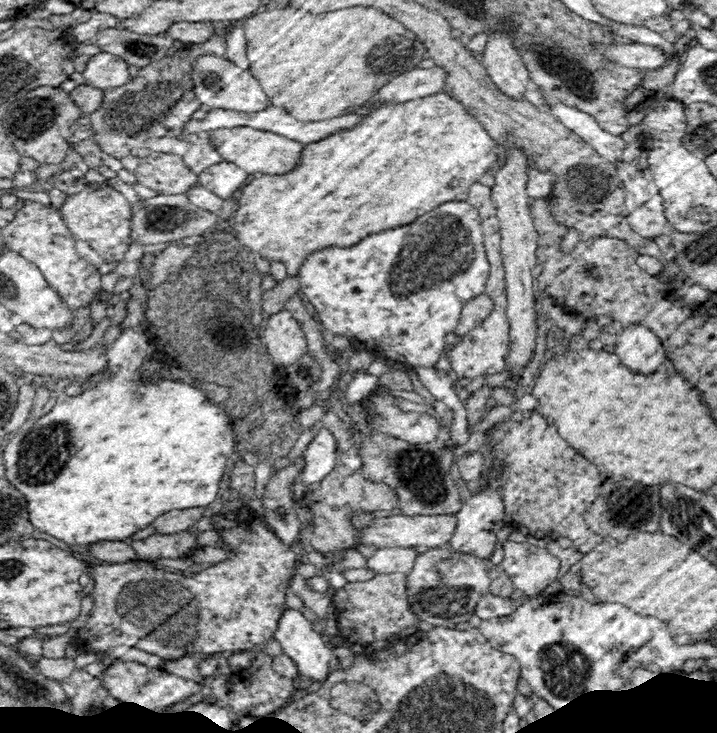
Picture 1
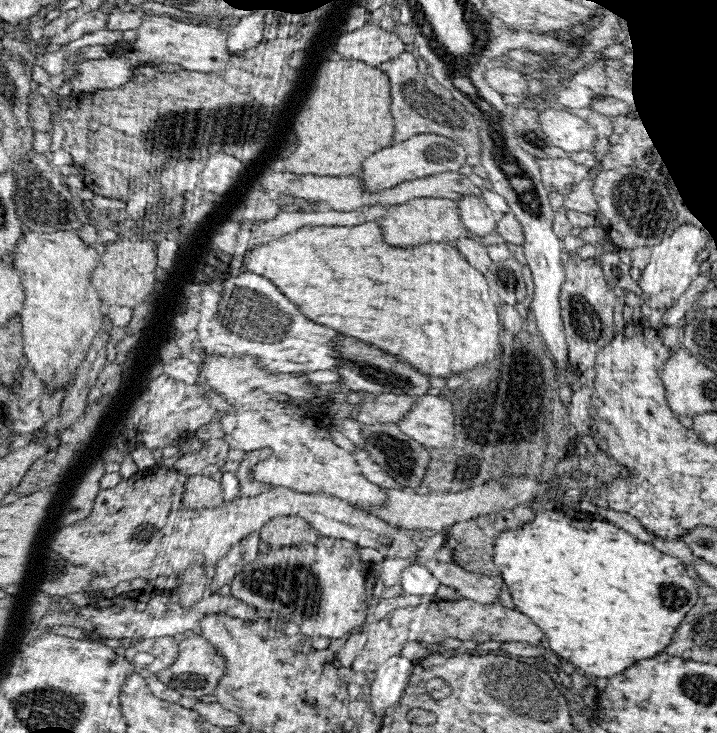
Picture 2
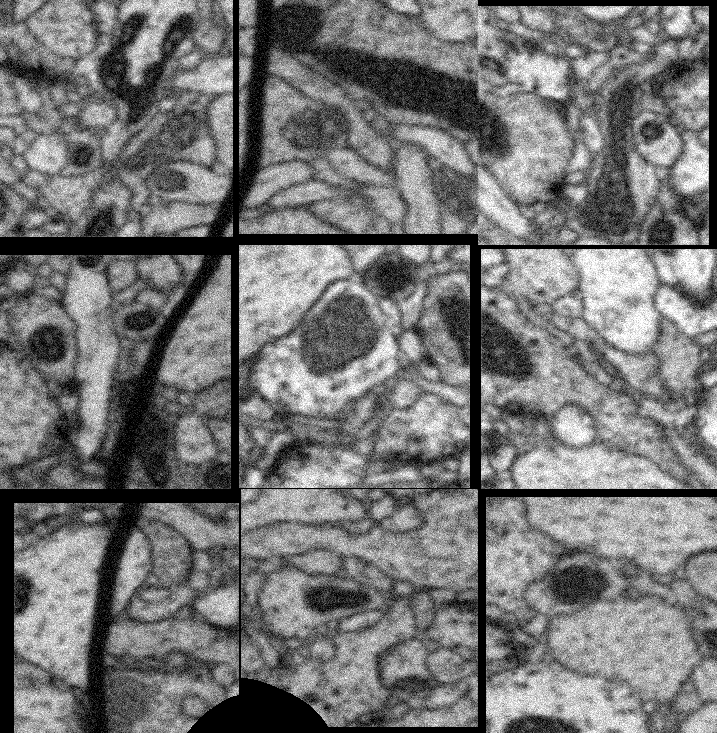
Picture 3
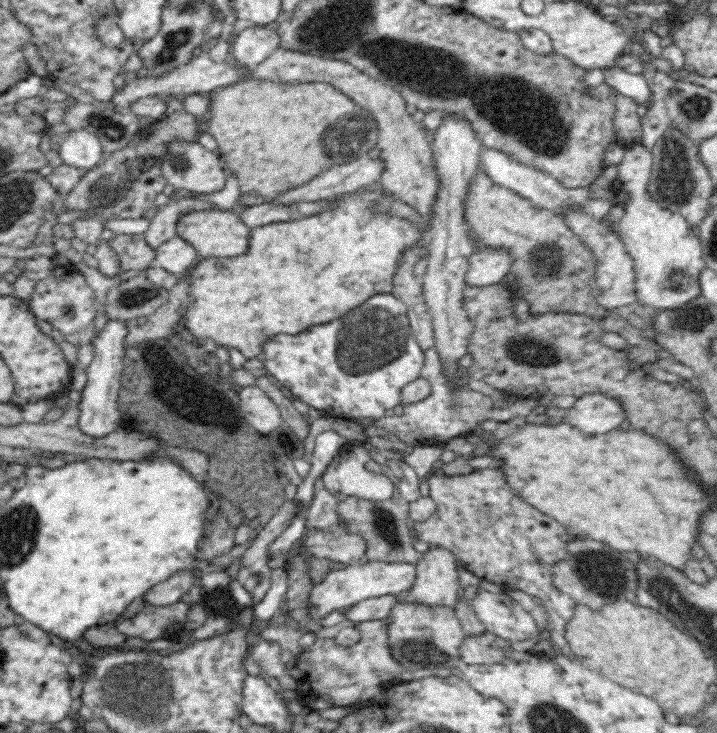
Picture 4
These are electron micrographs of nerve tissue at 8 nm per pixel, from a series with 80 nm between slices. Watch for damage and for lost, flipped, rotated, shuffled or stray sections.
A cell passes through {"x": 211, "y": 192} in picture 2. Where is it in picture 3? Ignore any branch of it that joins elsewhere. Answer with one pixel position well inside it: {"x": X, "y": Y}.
{"x": 436, "y": 141}

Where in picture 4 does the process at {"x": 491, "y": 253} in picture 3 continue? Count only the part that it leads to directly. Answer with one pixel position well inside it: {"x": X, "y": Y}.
{"x": 489, "y": 266}

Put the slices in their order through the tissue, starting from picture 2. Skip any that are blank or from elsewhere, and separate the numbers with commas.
2, 3, 4, 1

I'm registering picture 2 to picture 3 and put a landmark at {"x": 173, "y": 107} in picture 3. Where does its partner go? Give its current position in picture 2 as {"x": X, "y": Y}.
{"x": 423, "y": 73}

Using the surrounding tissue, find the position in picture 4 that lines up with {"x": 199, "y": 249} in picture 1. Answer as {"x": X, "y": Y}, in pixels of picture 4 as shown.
{"x": 156, "y": 330}

